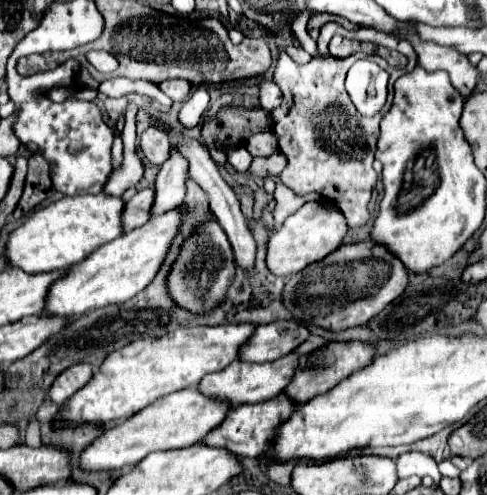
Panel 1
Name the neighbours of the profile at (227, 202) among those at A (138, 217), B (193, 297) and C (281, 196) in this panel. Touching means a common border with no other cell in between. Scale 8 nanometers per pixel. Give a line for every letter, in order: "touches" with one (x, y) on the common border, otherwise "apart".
A: apart
B: touches (227, 238)
C: apart

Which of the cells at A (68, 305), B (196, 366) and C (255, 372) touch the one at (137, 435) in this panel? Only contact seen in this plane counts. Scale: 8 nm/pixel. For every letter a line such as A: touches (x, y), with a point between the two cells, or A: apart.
A: apart
B: touches (150, 404)
C: touches (214, 396)

